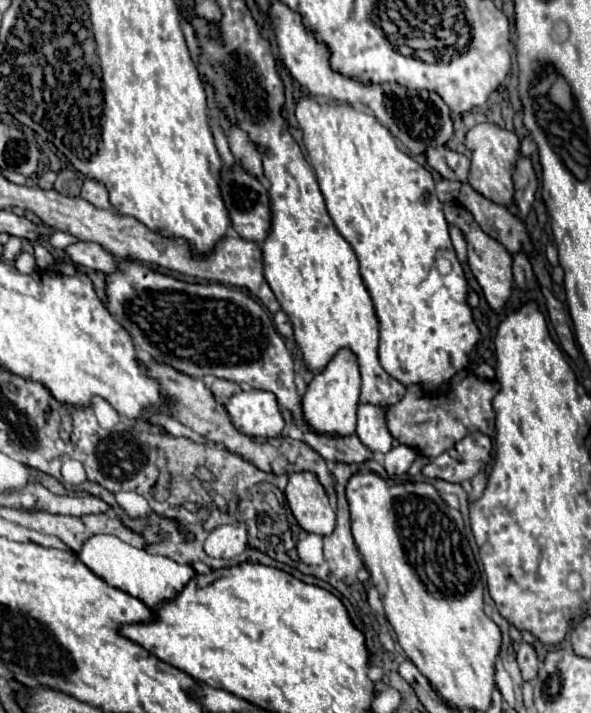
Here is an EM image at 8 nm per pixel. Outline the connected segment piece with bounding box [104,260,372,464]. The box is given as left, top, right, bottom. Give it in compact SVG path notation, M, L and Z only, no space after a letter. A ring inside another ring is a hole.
M118 260L118 266L114 272L106 274L106 310L114 316L114 320L130 334L134 344L142 348L146 354L152 356L152 360L160 364L168 364L174 370L192 376L216 376L224 378L236 384L250 384L256 390L266 390L276 394L276 400L280 406L288 408L292 416L300 422L308 446L312 446L326 462L342 462L342 464L362 464L372 458L372 452L358 440L356 434L346 438L330 438L322 434L314 434L306 428L302 418L298 416L300 396L296 392L294 384L294 368L292 368L292 356L286 350L286 344L282 336L276 332L268 312L248 294L240 290L232 290L222 284L188 284L182 280L176 280L172 276L164 276L158 272L152 272L148 266L142 266L140 262L130 260Z

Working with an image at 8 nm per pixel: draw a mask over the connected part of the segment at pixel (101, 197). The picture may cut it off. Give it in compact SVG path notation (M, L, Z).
M90 178L84 180L82 198L88 200L90 204L94 204L96 208L104 208L104 210L110 210L110 208L112 208L112 204L110 204L110 200L108 200L106 188L104 188L100 182L96 182L96 180L90 180Z

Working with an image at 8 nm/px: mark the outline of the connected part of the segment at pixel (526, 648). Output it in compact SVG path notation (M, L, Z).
M522 642L522 644L518 646L516 656L518 656L520 670L522 670L522 678L524 678L526 682L532 682L532 680L536 678L536 674L538 674L538 658L536 658L534 648L532 648L530 644Z

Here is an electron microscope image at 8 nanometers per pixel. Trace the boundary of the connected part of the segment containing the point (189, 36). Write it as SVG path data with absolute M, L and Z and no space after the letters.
M182 20L181 24L182 24L182 29L183 29L183 33L185 36L188 49L191 54L191 58L194 63L197 63L199 59L199 47L198 47L198 42L197 42L195 32L191 24L188 23L187 21Z

